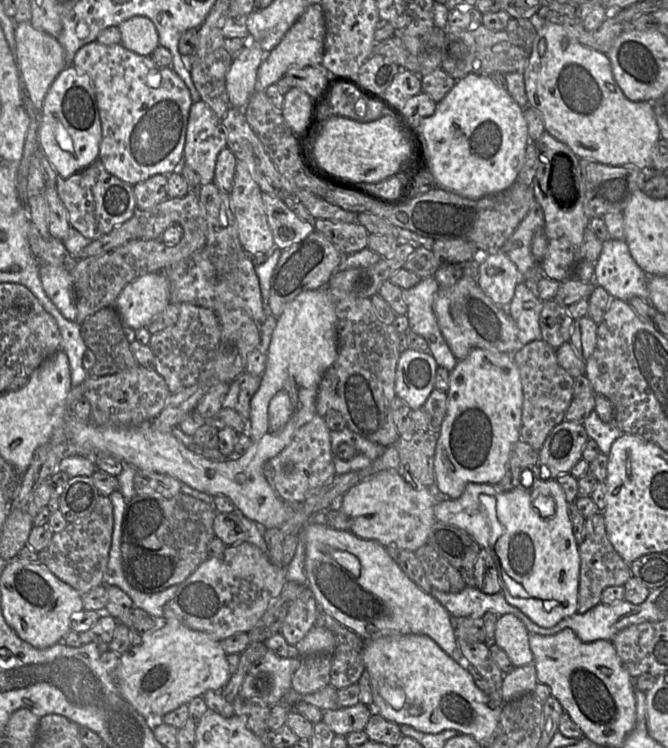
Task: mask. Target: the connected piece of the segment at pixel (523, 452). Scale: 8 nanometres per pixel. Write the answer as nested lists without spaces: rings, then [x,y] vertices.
[[[520,439],[512,448],[506,465],[506,472],[503,479],[494,487],[498,491],[510,491],[521,484],[521,474],[528,467],[537,465],[539,454],[527,442]]]

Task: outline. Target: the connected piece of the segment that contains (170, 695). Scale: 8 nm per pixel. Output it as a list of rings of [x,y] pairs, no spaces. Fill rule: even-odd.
[[[159,621],[159,628],[146,633],[140,645],[120,656],[115,670],[121,695],[145,719],[161,719],[208,690],[221,691],[231,677],[220,641],[178,621]]]

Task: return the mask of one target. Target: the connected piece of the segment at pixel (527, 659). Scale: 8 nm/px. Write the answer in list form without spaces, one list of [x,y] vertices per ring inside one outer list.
[[[514,614],[500,616],[496,623],[494,644],[508,655],[514,667],[533,663],[534,656],[529,645],[530,632]]]

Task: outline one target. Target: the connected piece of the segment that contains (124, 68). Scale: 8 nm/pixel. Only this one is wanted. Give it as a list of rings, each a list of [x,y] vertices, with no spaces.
[[[97,41],[90,42],[89,44],[81,47],[76,52],[72,65],[86,73],[90,77],[93,85],[101,121],[101,142],[98,160],[102,162],[107,172],[133,186],[156,174],[169,175],[170,173],[179,170],[181,164],[183,163],[187,124],[193,101],[191,99],[189,89],[172,68],[160,67],[151,59],[150,56],[141,56],[127,50],[121,43],[103,45]]]

